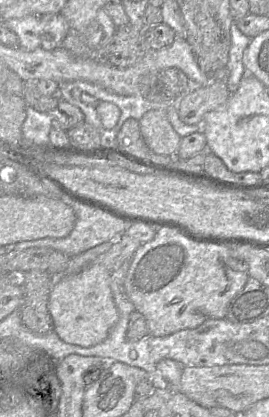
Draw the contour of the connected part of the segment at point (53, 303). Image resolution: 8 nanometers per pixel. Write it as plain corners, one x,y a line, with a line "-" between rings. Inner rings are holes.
122,233
115,241
107,242
112,242
111,248
101,254
94,264
78,274
56,279
51,287
48,310
53,320
53,330
66,343
82,347
95,346
107,338
112,328
118,322
118,309
111,291
111,273
120,267
125,260
131,259
142,243
125,233

